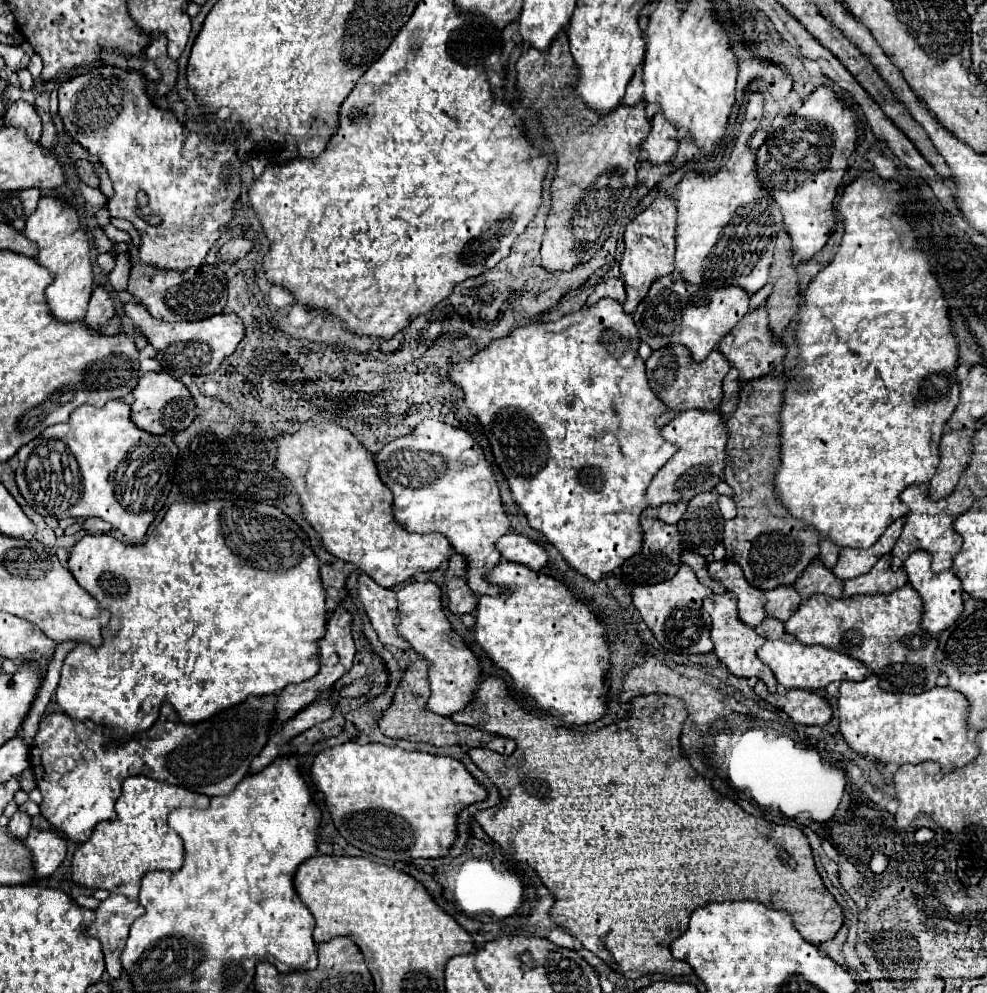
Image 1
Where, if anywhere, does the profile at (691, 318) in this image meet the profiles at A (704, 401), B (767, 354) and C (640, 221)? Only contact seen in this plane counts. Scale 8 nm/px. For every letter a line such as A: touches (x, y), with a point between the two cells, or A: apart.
A: touches (688, 351)
B: touches (730, 330)
C: touches (650, 287)

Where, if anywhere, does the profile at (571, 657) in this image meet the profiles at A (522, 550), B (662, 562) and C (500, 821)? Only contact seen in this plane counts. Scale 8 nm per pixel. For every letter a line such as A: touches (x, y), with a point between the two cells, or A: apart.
A: touches (521, 564)
B: apart
C: touches (570, 725)

